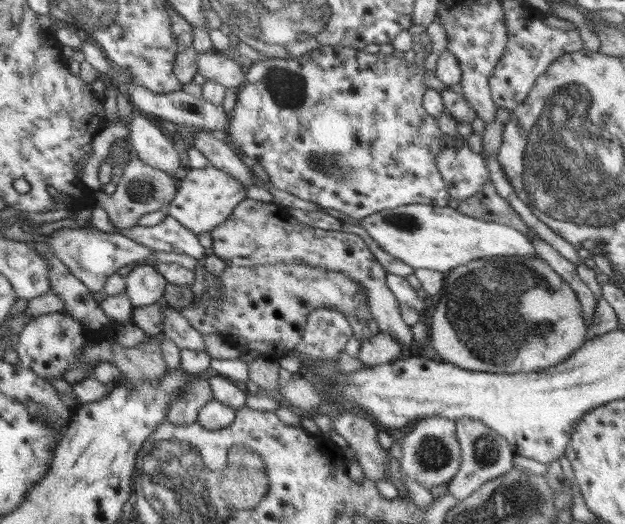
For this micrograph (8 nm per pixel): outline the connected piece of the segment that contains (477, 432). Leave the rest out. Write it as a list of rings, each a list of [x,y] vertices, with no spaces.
[[[459,418],[455,424],[456,437],[461,446],[461,466],[448,484],[449,495],[461,501],[474,494],[483,484],[507,473],[513,467],[515,451],[503,436],[487,428],[483,422]]]

